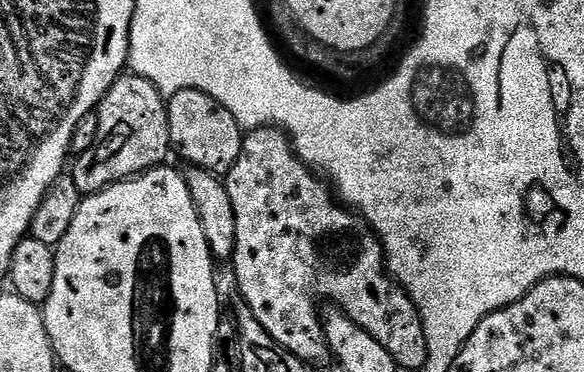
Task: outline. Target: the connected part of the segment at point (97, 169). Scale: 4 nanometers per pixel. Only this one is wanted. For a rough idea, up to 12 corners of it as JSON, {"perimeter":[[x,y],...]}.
{"perimeter":[[122,73],[71,173],[82,196],[162,165],[169,107]]}

